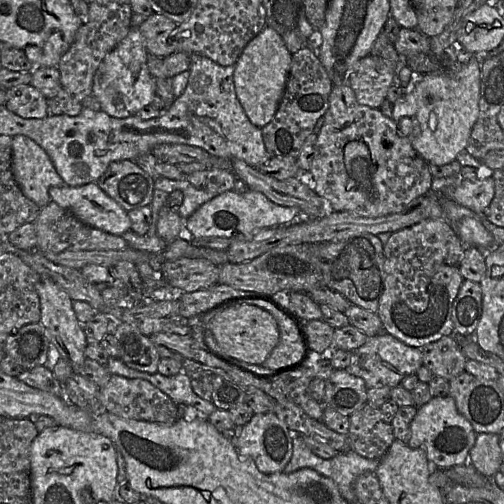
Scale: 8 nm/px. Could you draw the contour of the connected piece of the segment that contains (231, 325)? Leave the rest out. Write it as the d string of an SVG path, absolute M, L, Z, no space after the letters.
M238 304L219 312L210 323L210 331L215 342L212 349L238 362L261 365L278 344L280 332L274 317L257 306Z

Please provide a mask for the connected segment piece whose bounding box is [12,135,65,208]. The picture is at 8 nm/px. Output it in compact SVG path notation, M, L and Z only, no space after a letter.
M23 135L12 137L12 171L23 194L41 208L51 202L49 189L65 184L48 154Z

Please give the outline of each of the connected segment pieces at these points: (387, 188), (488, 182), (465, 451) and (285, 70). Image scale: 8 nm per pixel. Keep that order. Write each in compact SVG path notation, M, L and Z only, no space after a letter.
M348 83L333 84L330 98L329 107L324 114L324 124L321 128L317 142L315 145L315 157L311 165L311 174L313 176L309 186L322 198L329 202L329 207L334 212L349 212L361 217L381 217L394 213L399 213L407 208L413 201L430 193L432 187L433 176L431 174L428 163L418 154L413 148L410 140L406 137L399 135L397 123L391 118L382 113L379 108L370 107L358 102L356 95Z
M458 176L458 182L450 193L446 193L450 199L475 213L483 214L490 205L495 193L492 177L470 181Z
M432 397L426 404L418 407L417 413L410 423L410 438L407 445L411 448L423 449L432 466L439 469L448 469L468 462L469 453L476 440L476 432L470 422L458 411L454 399L445 397Z
M267 25L247 44L234 65L233 80L237 98L255 126L263 128L275 116L286 87L291 62L292 54L282 37Z

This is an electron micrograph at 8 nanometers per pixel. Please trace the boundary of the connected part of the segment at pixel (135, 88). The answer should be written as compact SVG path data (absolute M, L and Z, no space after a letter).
M131 26L126 37L105 56L94 74L92 94L98 99L102 111L111 117L127 118L152 104L155 78L148 70L147 56L148 51L139 28Z

